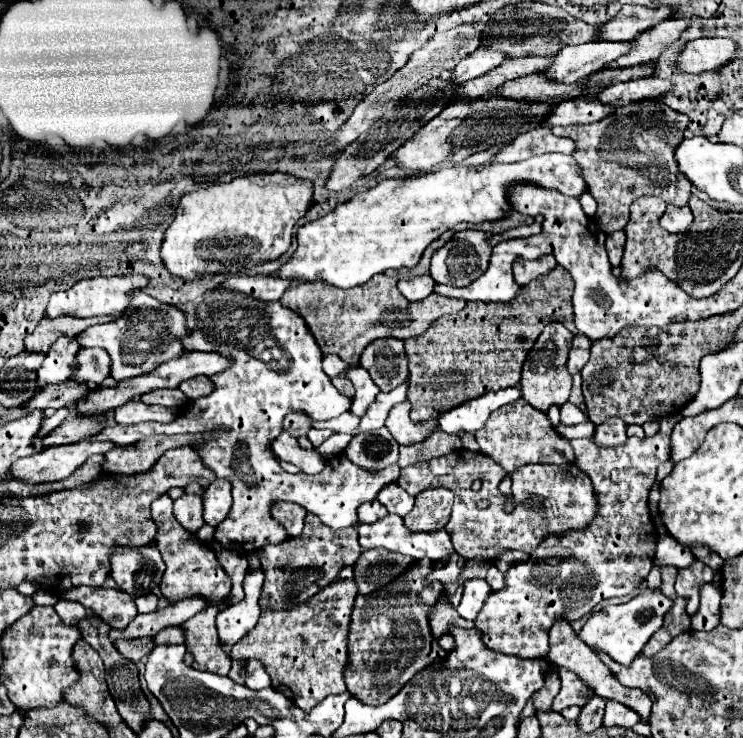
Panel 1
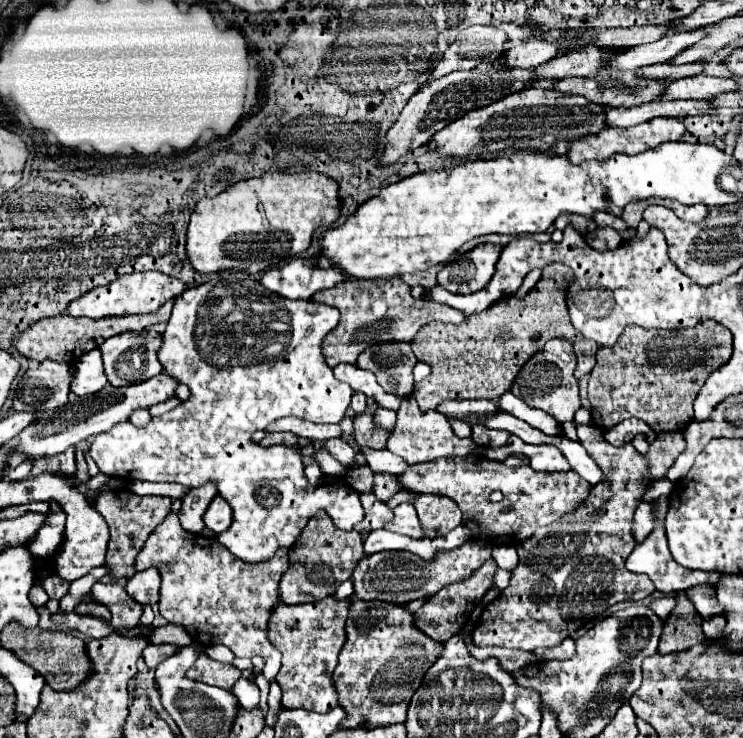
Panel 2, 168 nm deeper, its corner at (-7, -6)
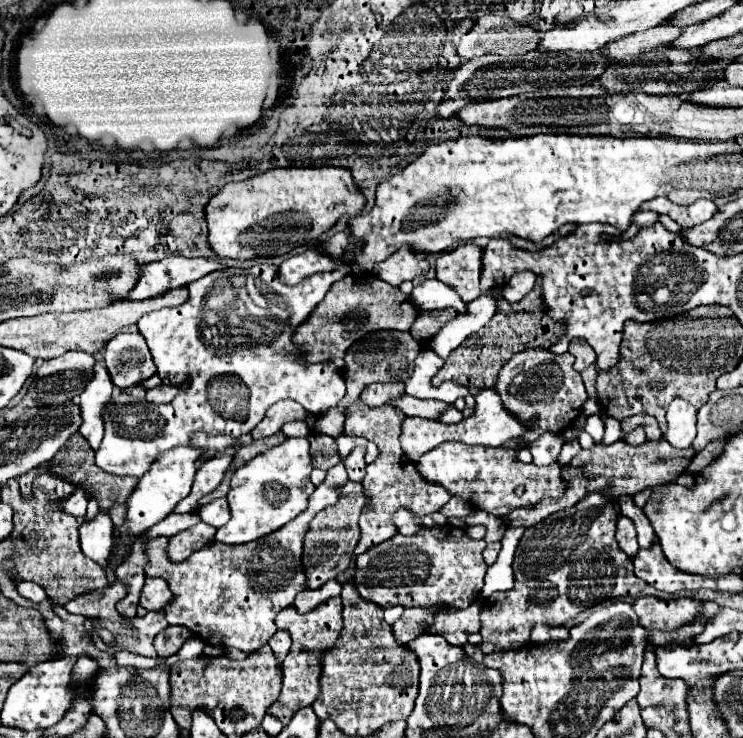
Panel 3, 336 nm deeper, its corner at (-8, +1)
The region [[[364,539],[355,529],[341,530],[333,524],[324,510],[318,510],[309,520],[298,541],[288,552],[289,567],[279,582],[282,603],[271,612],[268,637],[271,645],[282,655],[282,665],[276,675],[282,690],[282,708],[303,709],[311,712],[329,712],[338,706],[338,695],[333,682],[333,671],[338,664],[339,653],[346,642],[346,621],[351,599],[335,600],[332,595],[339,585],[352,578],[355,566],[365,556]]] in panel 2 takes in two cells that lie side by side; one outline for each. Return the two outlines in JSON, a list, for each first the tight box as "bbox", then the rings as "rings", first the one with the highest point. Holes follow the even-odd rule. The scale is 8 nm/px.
[{"bbox":[279,510,365,605],"rings":[[[324,510],[309,520],[298,541],[288,552],[289,567],[279,582],[280,598],[288,605],[315,603],[332,597],[339,585],[352,578],[355,566],[365,556],[364,539],[355,529],[341,530]]]},{"bbox":[268,597,351,712],"rings":[[[326,597],[315,603],[288,605],[280,603],[271,612],[268,637],[271,645],[282,655],[282,665],[276,675],[282,690],[282,708],[329,712],[338,706],[333,671],[339,653],[346,642],[346,621],[351,599]]]}]

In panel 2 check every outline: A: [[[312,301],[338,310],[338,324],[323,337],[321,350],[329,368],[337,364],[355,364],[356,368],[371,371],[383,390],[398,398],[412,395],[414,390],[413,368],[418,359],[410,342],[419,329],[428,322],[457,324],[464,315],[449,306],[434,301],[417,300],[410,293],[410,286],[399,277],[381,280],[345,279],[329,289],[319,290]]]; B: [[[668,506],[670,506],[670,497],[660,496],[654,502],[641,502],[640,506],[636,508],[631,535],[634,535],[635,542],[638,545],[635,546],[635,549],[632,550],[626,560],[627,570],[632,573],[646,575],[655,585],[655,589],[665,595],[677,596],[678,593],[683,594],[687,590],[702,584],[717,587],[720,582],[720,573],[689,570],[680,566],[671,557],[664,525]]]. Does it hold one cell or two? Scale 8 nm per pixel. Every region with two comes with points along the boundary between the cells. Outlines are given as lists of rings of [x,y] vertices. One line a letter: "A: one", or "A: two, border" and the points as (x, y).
A: two, border (409, 343), (404, 340), (374, 343), (369, 345), (356, 358), (355, 363)
B: two, border (654, 502), (653, 517), (655, 520), (653, 528), (638, 544)

